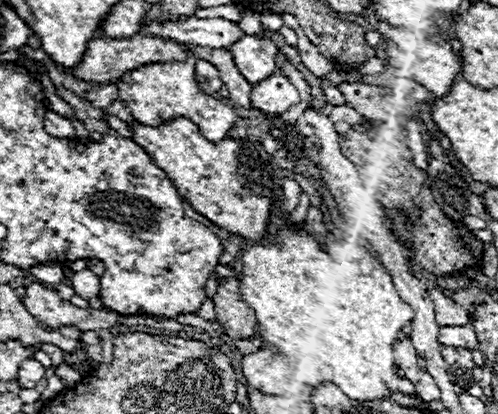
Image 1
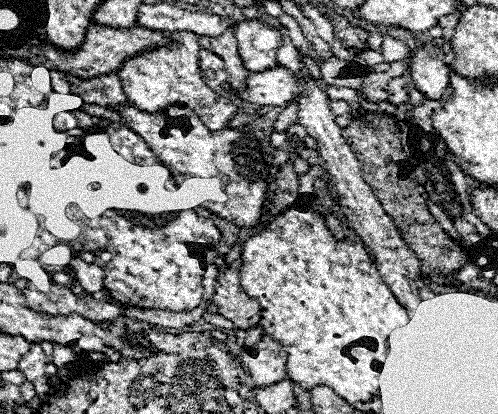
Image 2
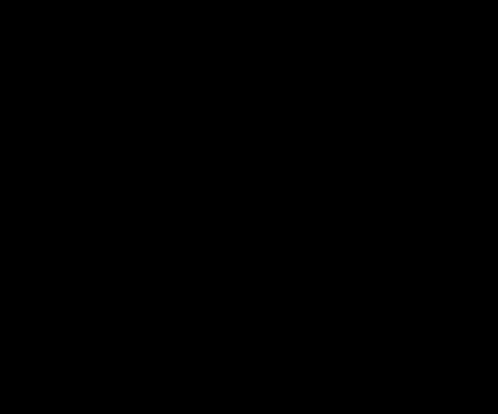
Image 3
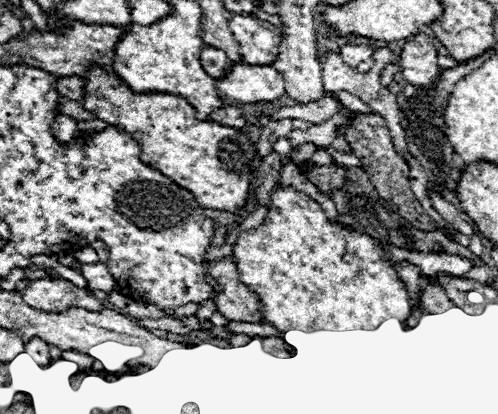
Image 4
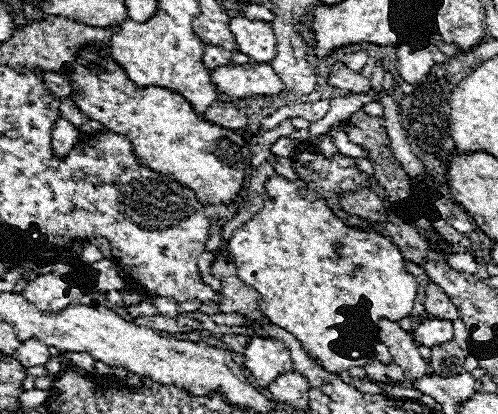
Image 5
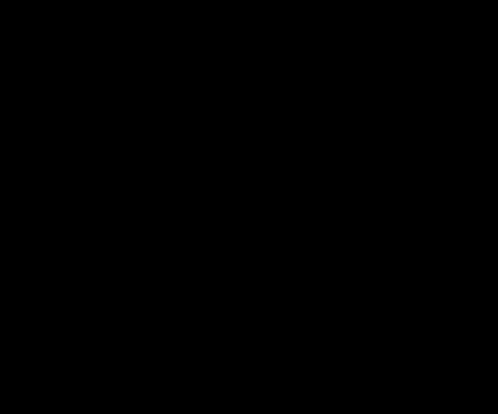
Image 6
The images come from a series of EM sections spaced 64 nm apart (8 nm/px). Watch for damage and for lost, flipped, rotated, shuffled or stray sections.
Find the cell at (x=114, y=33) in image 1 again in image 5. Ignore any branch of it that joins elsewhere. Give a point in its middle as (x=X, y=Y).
(x=97, y=5)

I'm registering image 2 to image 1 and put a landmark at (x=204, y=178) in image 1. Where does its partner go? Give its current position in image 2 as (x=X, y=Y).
(x=207, y=171)

